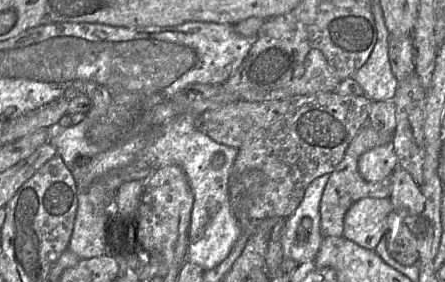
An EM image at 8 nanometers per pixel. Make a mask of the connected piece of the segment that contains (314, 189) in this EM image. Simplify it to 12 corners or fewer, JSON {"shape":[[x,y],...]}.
{"shape":[[327,174],[314,179],[286,220],[283,255],[314,261],[322,244],[320,201]]}

